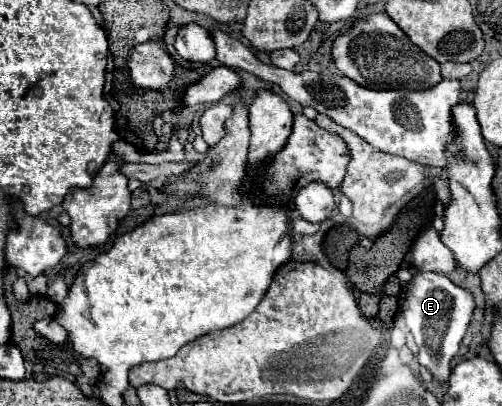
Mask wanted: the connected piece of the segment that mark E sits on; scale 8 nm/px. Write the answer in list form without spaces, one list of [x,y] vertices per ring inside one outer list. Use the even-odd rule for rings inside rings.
[[[421,272],[411,278],[403,298],[403,318],[419,346],[419,364],[433,374],[437,386],[447,386],[451,360],[459,352],[459,344],[471,322],[475,302],[473,296],[455,286],[447,276],[437,272]]]

